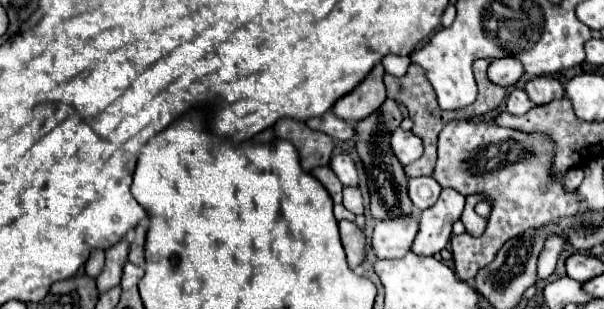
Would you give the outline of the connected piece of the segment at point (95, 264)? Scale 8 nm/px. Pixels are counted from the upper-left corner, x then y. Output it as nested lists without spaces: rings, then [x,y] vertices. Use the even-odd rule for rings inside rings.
[[[96,249],[90,253],[90,259],[86,261],[86,273],[88,277],[98,277],[104,269],[104,251]]]

